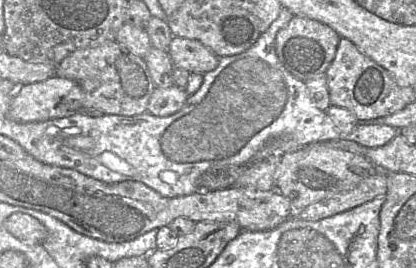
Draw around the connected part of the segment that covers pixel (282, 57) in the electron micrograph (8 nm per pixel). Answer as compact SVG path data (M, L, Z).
M294 16L278 31L275 50L283 67L295 78L308 80L326 72L333 61L340 36L328 25L304 16Z

